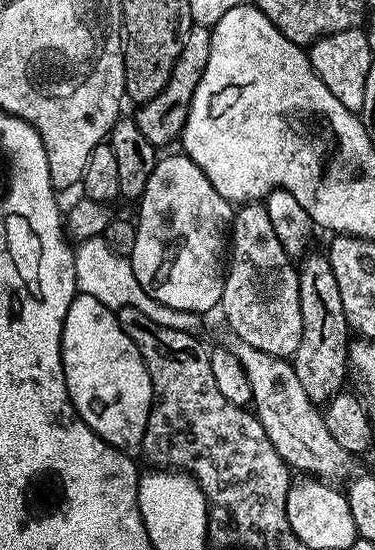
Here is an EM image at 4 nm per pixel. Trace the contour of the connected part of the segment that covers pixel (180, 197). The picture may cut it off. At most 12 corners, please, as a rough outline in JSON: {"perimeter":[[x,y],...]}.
{"perimeter":[[184,153],[141,194],[133,272],[176,311],[218,306],[235,214]]}

